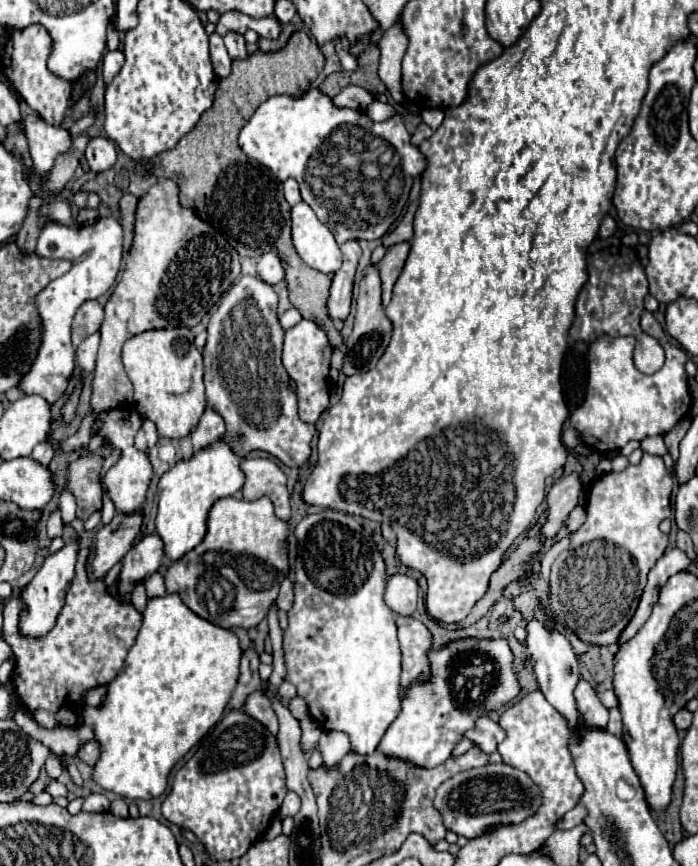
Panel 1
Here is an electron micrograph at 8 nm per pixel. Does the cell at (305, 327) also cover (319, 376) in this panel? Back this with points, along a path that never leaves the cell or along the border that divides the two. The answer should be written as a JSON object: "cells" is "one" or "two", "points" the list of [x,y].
{"cells":"one","points":[[317,369]]}

